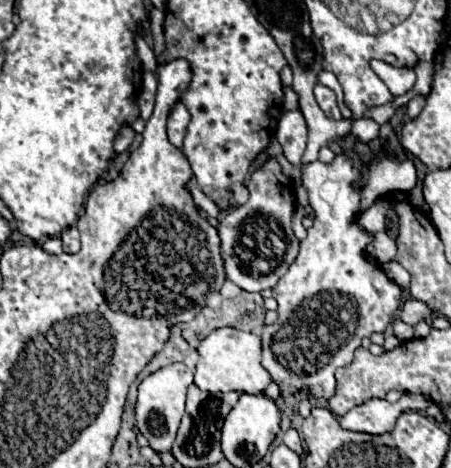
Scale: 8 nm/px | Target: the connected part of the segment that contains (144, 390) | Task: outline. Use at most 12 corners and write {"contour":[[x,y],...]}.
{"contour":[[173,362],[139,384],[137,428],[167,452],[193,370]]}

